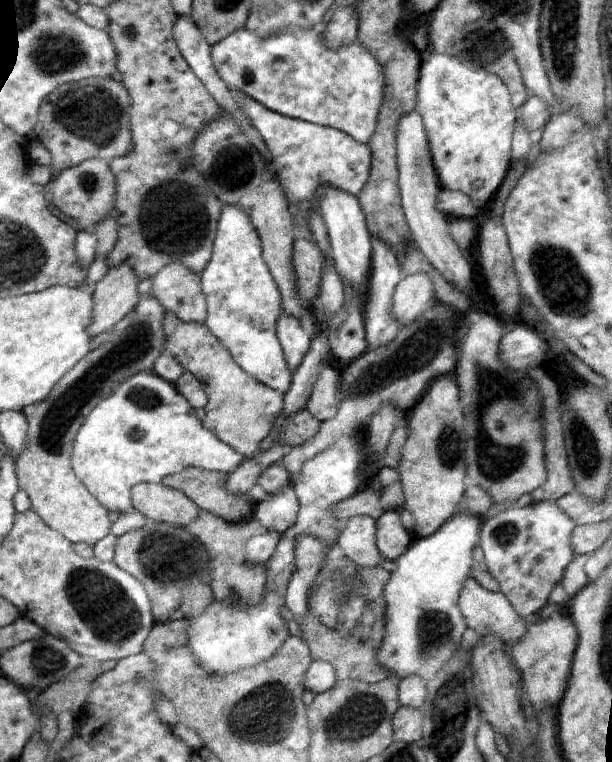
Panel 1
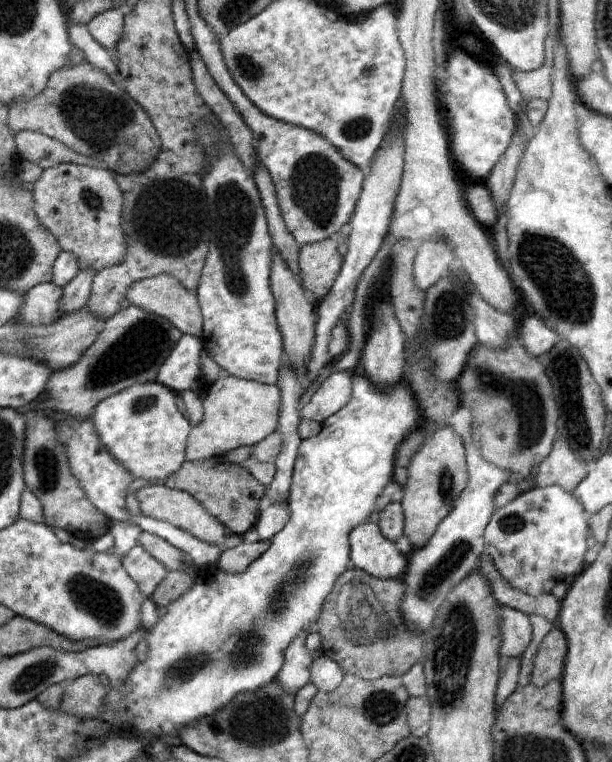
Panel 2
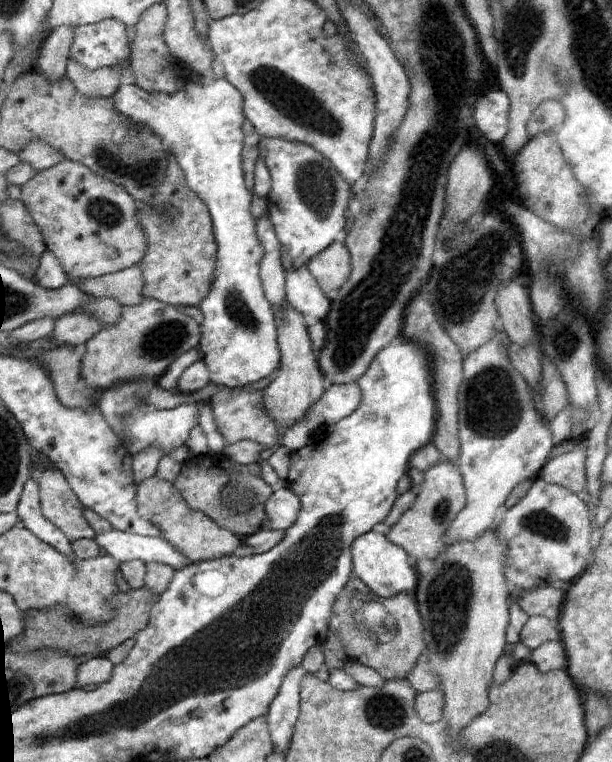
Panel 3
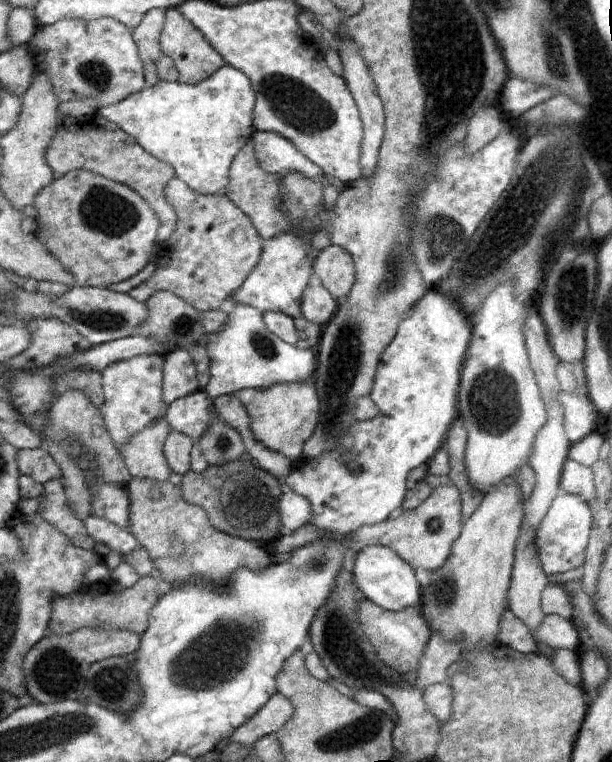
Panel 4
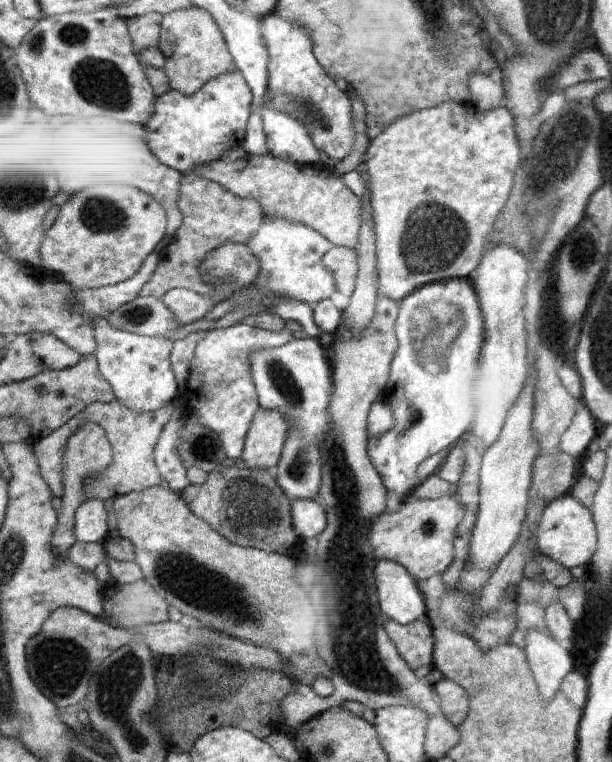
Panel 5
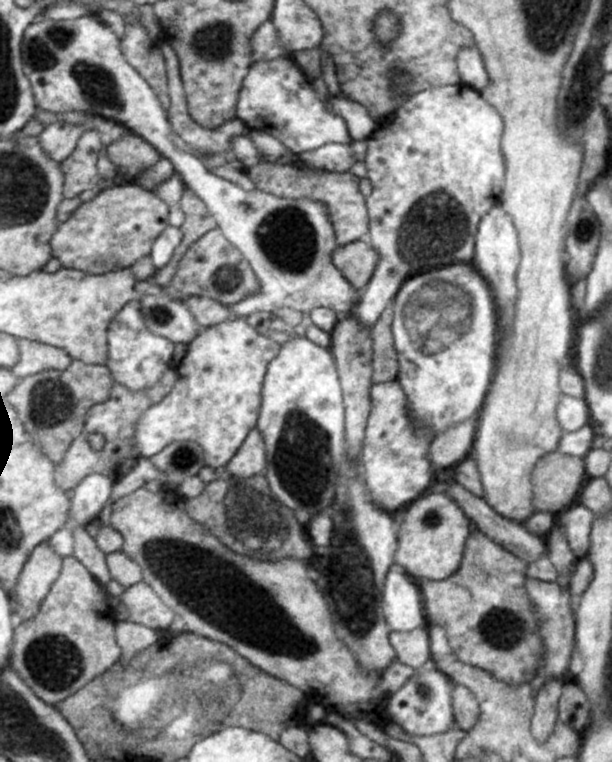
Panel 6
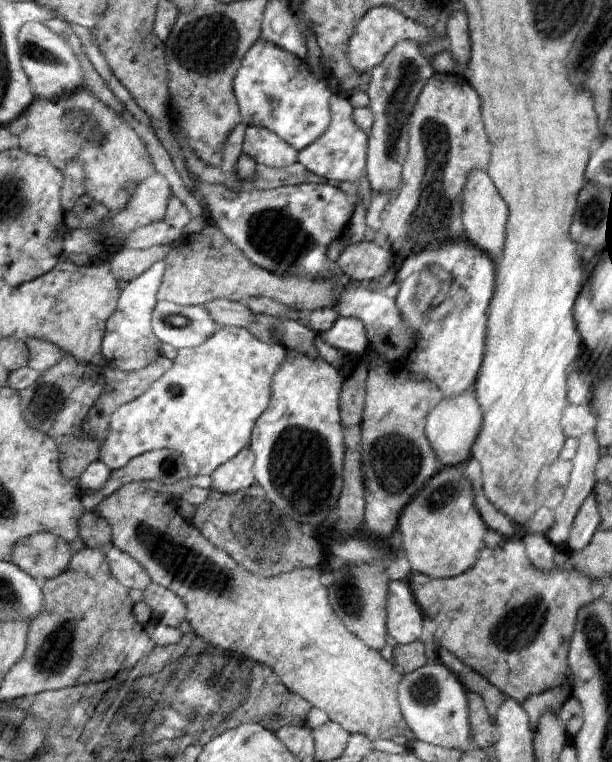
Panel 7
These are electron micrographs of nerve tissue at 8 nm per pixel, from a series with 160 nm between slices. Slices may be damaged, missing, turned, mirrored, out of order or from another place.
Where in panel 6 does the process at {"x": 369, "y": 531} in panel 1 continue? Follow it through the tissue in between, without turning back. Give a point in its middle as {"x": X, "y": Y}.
{"x": 404, "y": 612}

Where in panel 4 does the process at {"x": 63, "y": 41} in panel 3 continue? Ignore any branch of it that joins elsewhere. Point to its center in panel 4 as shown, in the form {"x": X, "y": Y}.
{"x": 25, "y": 173}

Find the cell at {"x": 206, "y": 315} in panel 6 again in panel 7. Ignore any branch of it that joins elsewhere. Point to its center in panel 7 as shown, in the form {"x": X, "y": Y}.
{"x": 226, "y": 313}

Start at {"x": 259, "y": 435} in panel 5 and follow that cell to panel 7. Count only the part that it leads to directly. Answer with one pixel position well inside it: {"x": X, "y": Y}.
{"x": 238, "y": 474}

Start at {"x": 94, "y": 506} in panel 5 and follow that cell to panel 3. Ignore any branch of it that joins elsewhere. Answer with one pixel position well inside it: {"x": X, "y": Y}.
{"x": 124, "y": 546}

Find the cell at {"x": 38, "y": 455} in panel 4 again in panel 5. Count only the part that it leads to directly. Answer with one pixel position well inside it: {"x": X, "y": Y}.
{"x": 4, "y": 600}

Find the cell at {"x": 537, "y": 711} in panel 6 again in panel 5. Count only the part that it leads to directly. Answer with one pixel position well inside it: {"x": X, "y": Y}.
{"x": 551, "y": 662}

